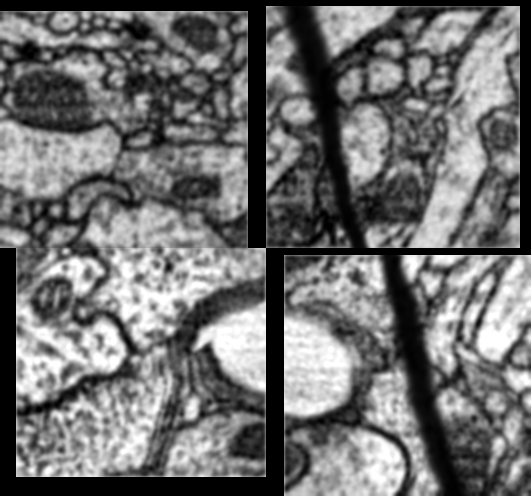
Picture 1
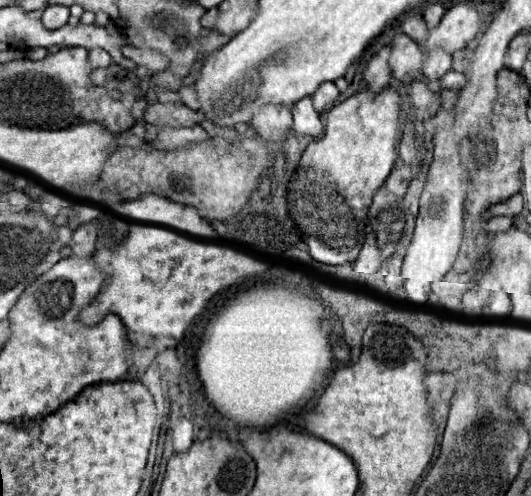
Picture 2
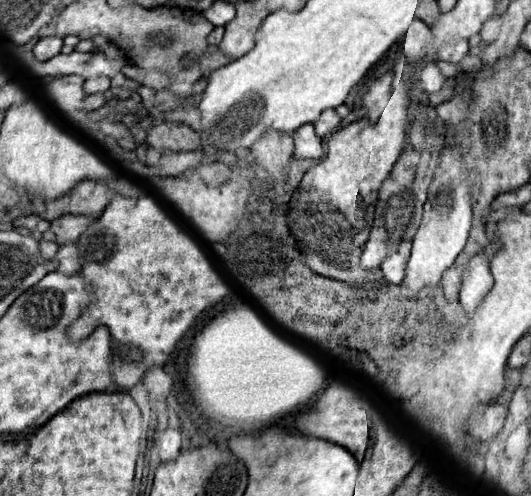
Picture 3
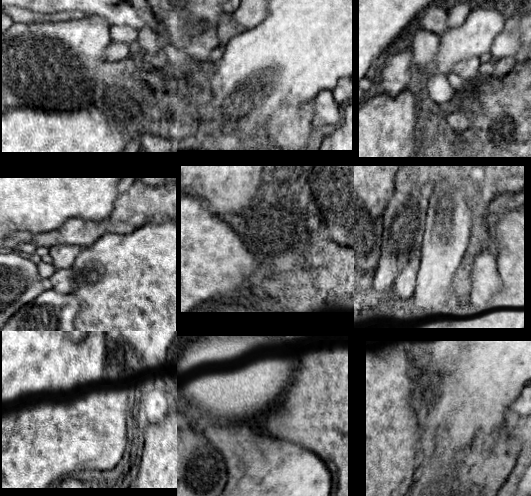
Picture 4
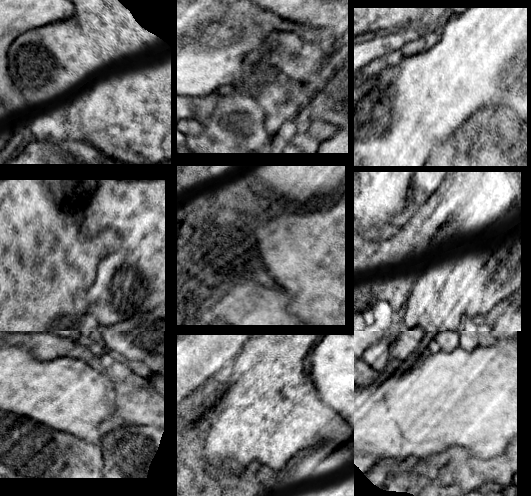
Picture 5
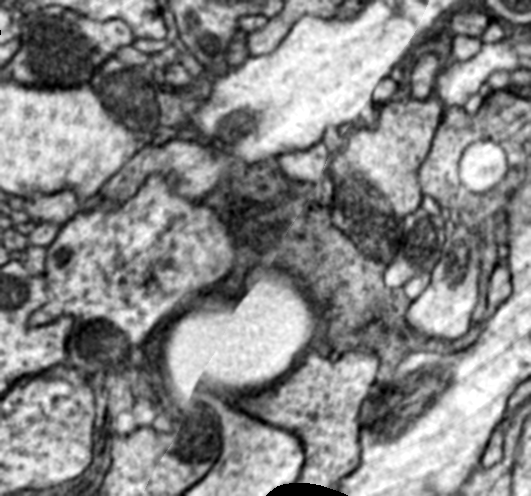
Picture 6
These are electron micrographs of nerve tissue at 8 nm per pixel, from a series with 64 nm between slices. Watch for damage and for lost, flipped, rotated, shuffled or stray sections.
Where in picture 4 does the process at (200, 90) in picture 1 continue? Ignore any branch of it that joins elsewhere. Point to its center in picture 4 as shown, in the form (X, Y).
(181, 63)

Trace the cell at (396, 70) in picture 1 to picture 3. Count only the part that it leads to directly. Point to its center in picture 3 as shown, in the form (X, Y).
(416, 39)

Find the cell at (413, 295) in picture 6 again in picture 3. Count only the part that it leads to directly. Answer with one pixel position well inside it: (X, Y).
(394, 268)

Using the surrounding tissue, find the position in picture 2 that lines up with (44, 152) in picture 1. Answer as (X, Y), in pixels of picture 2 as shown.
(32, 152)

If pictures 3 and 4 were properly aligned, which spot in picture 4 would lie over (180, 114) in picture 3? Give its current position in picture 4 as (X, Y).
(201, 79)

